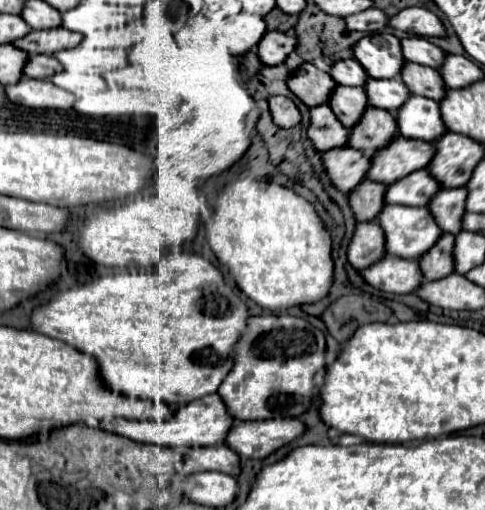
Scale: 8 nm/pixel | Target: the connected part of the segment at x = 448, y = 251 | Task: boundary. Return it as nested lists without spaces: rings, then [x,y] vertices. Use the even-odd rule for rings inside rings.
[[[445,232],[433,248],[429,248],[421,258],[417,258],[423,280],[439,280],[453,272],[453,242],[453,234]]]

